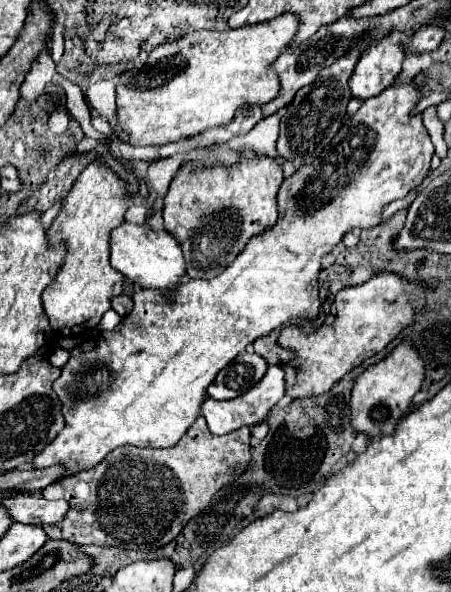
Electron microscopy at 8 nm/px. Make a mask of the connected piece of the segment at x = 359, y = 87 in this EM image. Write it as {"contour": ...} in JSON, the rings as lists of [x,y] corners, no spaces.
{"contour":[[[385,35],[381,41],[369,45],[363,51],[359,65],[355,67],[355,73],[351,77],[353,97],[365,101],[367,97],[379,95],[401,71],[403,59],[405,51],[401,43],[395,43],[391,39],[391,35]]]}

